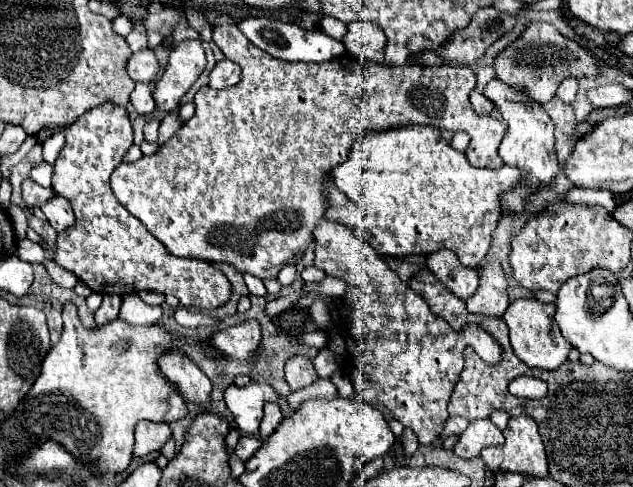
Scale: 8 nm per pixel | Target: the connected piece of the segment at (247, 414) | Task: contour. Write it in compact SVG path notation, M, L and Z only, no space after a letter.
M253 380L249 386L227 386L225 388L225 402L227 408L231 410L235 424L247 432L247 434L257 434L259 432L259 422L263 418L263 404L265 402L279 402L279 392L259 380Z

